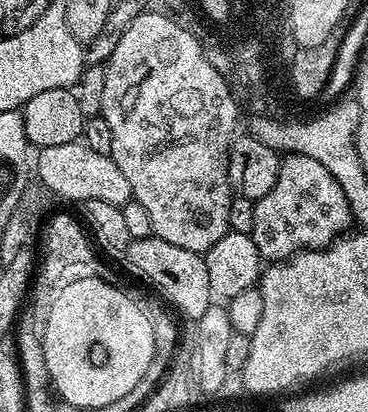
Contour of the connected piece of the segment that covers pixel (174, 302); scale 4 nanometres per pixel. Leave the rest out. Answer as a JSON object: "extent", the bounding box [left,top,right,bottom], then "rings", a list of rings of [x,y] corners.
{"extent":[121,238,213,320],"rings":[[[132,238],[129,248],[125,248],[121,265],[135,278],[148,282],[168,307],[176,306],[187,320],[194,320],[213,304],[209,276],[205,273],[205,260],[197,252],[189,252],[189,248],[177,248],[177,244],[169,244],[169,240],[150,238]]]}

